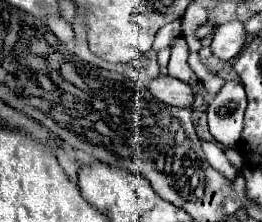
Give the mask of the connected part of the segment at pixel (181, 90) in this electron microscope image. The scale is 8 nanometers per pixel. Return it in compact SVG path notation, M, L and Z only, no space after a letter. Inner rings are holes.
M171 76L155 78L151 82L149 90L153 92L153 96L157 96L157 100L161 100L163 104L169 104L169 106L191 108L195 102L195 92L185 82L171 78Z

